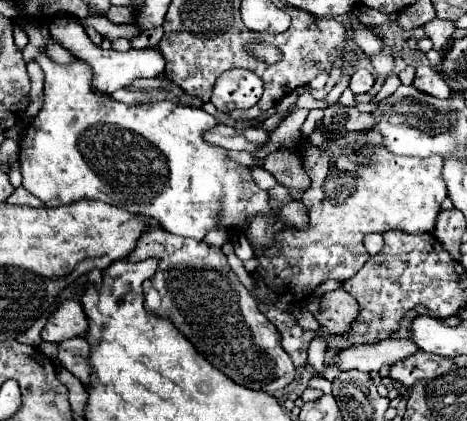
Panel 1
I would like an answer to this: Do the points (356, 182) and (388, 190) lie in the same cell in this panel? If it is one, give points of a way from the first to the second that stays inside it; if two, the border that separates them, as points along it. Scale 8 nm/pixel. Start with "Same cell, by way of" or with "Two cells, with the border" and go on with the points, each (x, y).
Same cell, by way of (372, 183)

